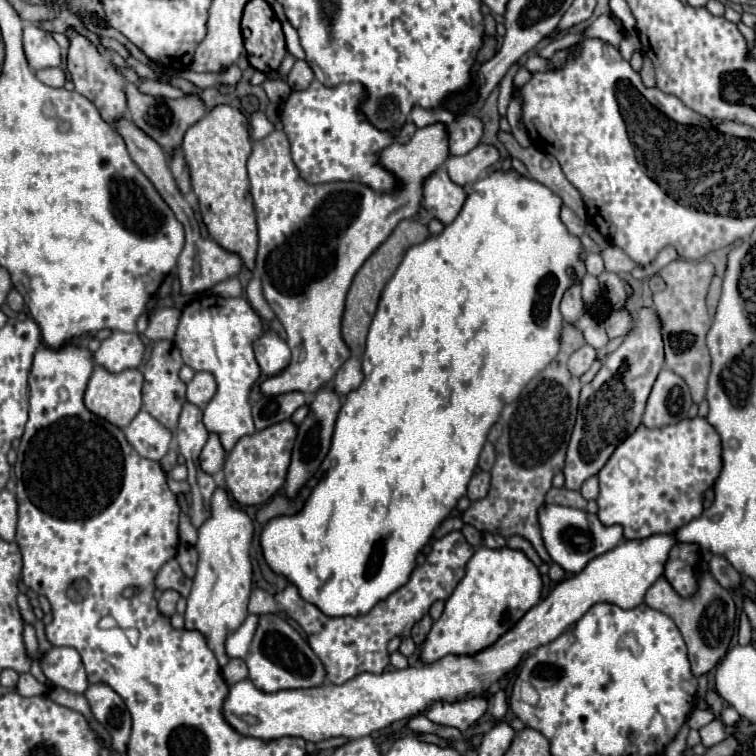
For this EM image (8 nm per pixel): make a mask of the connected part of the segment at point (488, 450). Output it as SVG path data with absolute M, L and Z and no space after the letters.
M487 442L487 444L483 446L481 456L479 456L479 468L481 468L481 470L491 470L493 462L495 462L495 450L493 450L493 444Z

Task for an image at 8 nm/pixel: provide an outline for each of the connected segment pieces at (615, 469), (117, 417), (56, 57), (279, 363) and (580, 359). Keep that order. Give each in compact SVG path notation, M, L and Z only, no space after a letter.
M685 418L661 428L639 424L597 474L597 516L605 526L623 526L625 540L675 534L703 514L703 494L713 488L721 466L721 438L705 418Z
M95 364L85 390L85 406L89 412L109 420L119 428L125 428L141 410L141 386L143 386L141 370L123 370L115 374L115 372L109 372L105 366Z
M27 24L23 30L23 46L27 54L27 62L33 70L53 68L61 64L59 44L53 40L49 32L37 28L35 24Z
M265 330L253 342L253 350L255 350L257 364L265 376L273 376L281 372L291 358L291 350L287 342L277 332L271 332L271 330Z
M589 344L581 346L581 348L579 348L577 352L573 352L571 358L569 358L569 372L571 372L573 376L585 374L585 372L589 370L589 366L593 364L595 358L597 358L597 352L595 352Z

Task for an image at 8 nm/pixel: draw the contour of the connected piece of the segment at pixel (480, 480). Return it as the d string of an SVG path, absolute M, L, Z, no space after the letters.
M477 472L477 474L471 478L471 482L469 482L469 492L467 492L467 496L469 496L471 502L473 502L473 500L481 500L481 498L487 496L489 478L491 478L489 472Z

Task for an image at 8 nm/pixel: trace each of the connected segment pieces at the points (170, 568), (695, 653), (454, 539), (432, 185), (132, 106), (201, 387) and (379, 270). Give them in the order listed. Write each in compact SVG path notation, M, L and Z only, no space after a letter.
M171 560L171 562L167 562L161 570L159 570L159 574L157 574L157 578L155 578L155 586L163 592L163 590L175 590L175 592L179 592L183 598L187 598L189 596L189 590L191 590L191 578L187 578L185 574L183 574L183 570L179 568L179 564L177 564L177 560Z
M703 562L699 568L699 596L693 598L681 598L671 584L661 576L645 594L645 604L649 608L655 608L663 614L667 614L679 628L687 650L689 650L689 662L693 676L703 676L711 668L717 666L717 662L727 654L731 636L735 630L735 602L733 592L721 588L713 576L707 572L707 564Z
M451 532L433 542L429 556L425 558L423 566L417 566L405 586L395 590L389 598L381 600L369 614L365 616L343 616L343 618L329 618L321 614L313 604L305 602L295 586L287 586L281 592L281 606L279 602L261 588L255 588L249 598L249 612L251 614L275 614L285 612L293 618L307 634L307 642L319 660L325 666L327 680L333 684L343 684L355 678L361 672L381 674L389 666L389 652L387 642L393 636L405 638L411 632L411 626L419 622L431 608L435 600L447 600L453 594L457 582L465 576L465 566L475 554L475 548L465 540L461 532Z
M443 168L429 176L429 180L425 180L423 204L443 224L451 224L457 218L465 200L467 192L463 190L463 186L455 184Z
M127 84L125 92L127 92L127 106L129 106L129 120L139 130L143 130L151 140L155 140L165 150L165 154L169 158L173 156L173 152L177 148L181 148L181 142L183 142L183 136L185 136L187 128L197 124L207 114L203 102L197 96L185 96L185 98L177 98L177 100L167 100L167 98L161 98L161 96L145 94L135 84Z
M195 372L193 380L187 384L187 402L199 406L201 410L217 392L217 382L211 372Z
M401 220L397 224L397 228L391 232L391 236L369 256L369 260L361 266L359 274L353 278L353 284L349 288L349 294L347 294L347 302L345 302L345 314L343 314L343 340L345 344L349 346L351 354L361 358L363 352L365 352L365 338L367 338L367 330L369 330L369 324L373 320L373 314L377 310L377 304L379 304L379 298L381 298L381 292L385 288L385 284L389 282L389 278L395 274L397 266L401 264L405 252L415 246L415 244L421 244L429 238L429 230L425 224L417 222L417 220Z

